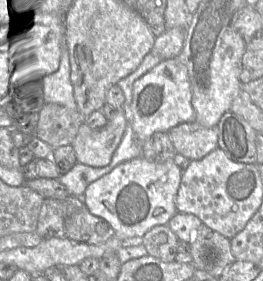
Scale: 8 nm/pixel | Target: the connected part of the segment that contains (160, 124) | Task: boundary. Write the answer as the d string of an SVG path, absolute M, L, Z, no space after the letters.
M168 59L164 60L161 63L159 63L157 66L152 68L149 72L147 72L144 76L139 78L134 84L133 84L133 95L132 95L132 102L129 106L128 111L128 123L130 123L133 132L135 134L135 137L137 141L141 144L141 154L142 154L142 144L154 133L156 132L169 132L169 130L179 124L182 123L191 123L196 121L196 113L192 106L192 92L191 92L191 84L188 77L188 70L186 66L178 59Z

